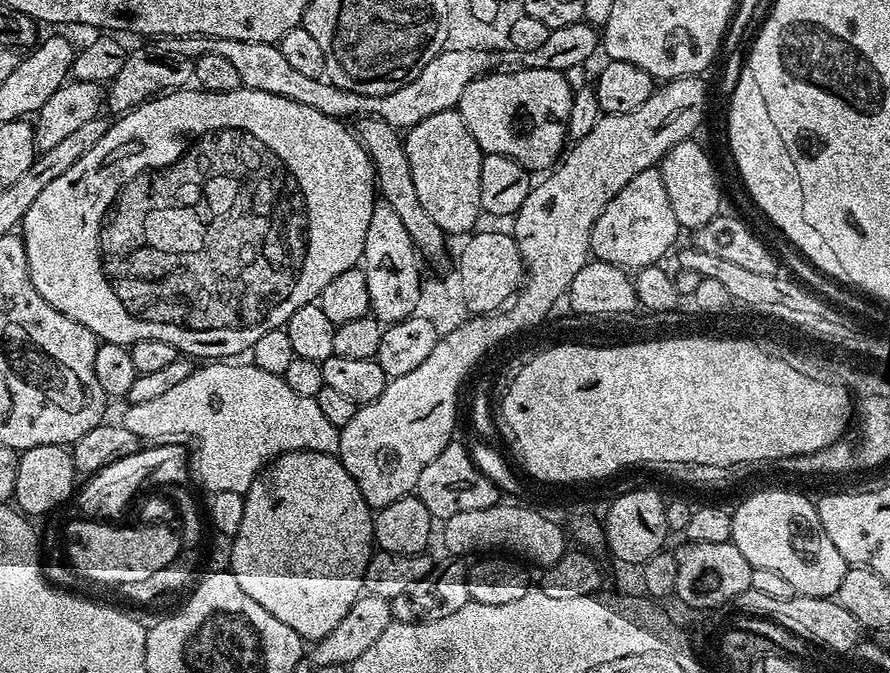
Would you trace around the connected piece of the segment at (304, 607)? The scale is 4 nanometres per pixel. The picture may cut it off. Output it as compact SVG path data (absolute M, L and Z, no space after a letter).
M287 452L276 457L256 477L255 482L248 488L244 505L246 510L242 513L242 526L238 526L238 534L232 537L233 560L230 571L234 574L234 578L238 578L238 586L242 586L242 590L246 590L246 594L250 594L250 598L254 598L254 602L258 602L258 606L262 606L262 610L270 610L270 614L274 614L274 618L278 618L278 622L286 622L286 626L290 626L290 630L298 633L301 640L315 642L326 638L326 634L330 634L330 630L334 630L334 626L338 626L338 622L342 622L346 610L350 610L350 606L354 606L354 602L362 594L366 566L374 551L372 535L374 512L362 498L354 478L350 478L350 474L335 455L326 452Z

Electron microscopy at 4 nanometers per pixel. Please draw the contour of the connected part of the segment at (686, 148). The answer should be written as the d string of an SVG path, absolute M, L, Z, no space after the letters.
M689 138L678 142L660 159L662 183L666 185L666 198L670 198L670 210L674 210L674 218L681 229L695 230L706 226L715 216L721 215L720 182L717 165L712 164L708 152L696 141Z

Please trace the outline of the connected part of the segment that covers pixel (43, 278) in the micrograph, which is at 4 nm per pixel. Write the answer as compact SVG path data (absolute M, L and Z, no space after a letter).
M192 86L165 92L117 120L117 124L109 123L102 142L94 150L82 154L66 174L58 174L34 198L34 206L26 210L22 221L22 239L34 288L54 310L62 310L74 322L82 322L101 341L131 346L142 338L159 338L188 358L205 356L203 359L208 362L236 358L239 352L251 350L262 334L284 328L290 314L313 303L342 270L361 263L374 203L374 161L345 121L322 114L314 106L302 106L302 102L290 102L290 98L243 86L229 92L206 92Z

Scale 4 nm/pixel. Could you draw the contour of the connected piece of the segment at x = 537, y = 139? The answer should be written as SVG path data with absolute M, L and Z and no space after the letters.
M517 67L516 72L508 71L512 70L493 70L486 76L476 77L474 82L470 82L470 86L466 86L466 90L462 90L458 110L462 114L470 134L474 134L474 142L478 142L481 152L509 156L523 168L527 168L529 172L540 174L551 169L565 151L564 140L569 139L568 119L570 118L573 91L567 84L565 73L562 72L545 68L522 67Z

